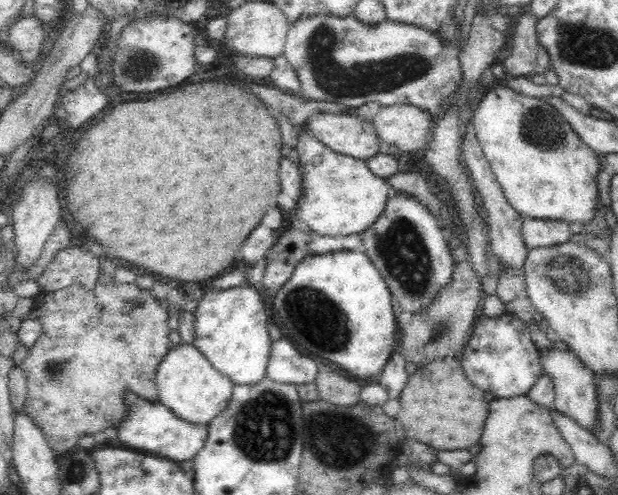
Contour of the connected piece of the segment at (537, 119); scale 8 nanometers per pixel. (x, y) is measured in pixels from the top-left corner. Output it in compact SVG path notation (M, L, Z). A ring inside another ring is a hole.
M493 86L474 107L471 120L496 182L500 184L508 203L520 215L568 223L578 221L586 224L592 221L596 211L596 201L600 198L596 186L600 160L596 158L594 150L572 130L572 126L562 118L556 108L545 99L519 95L509 87Z

